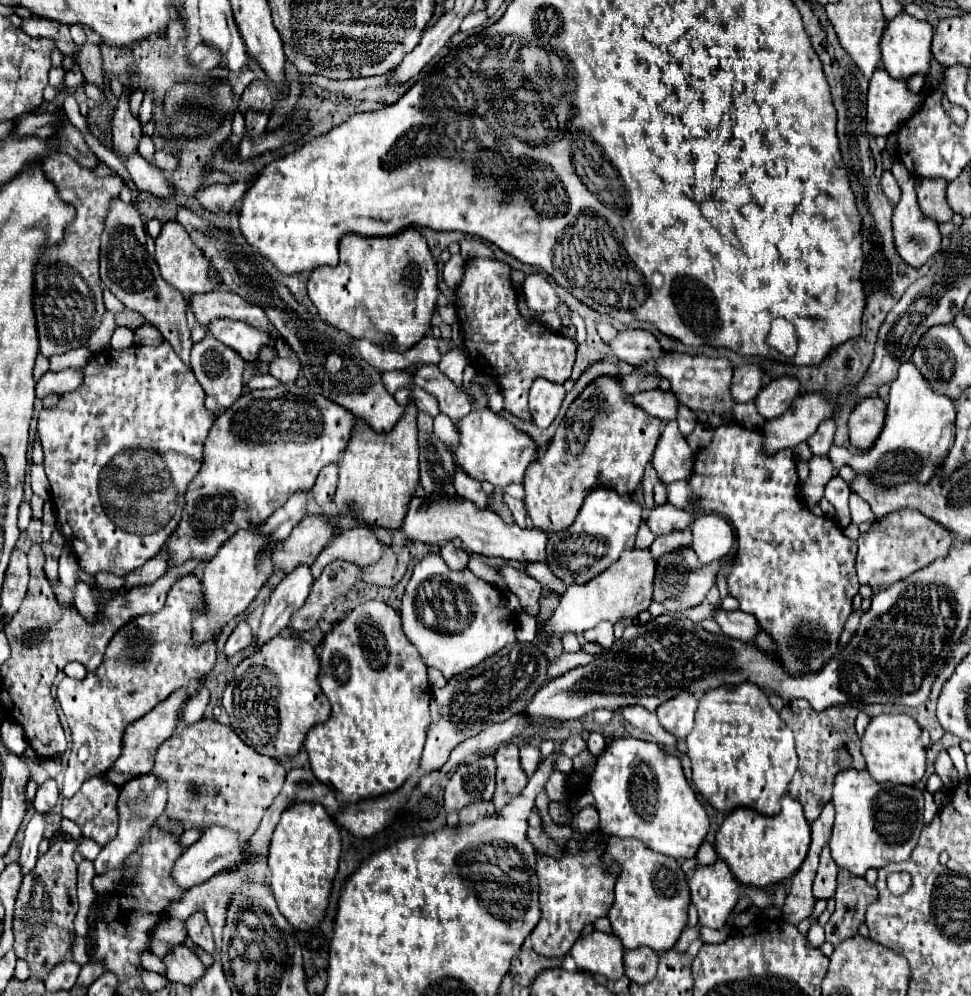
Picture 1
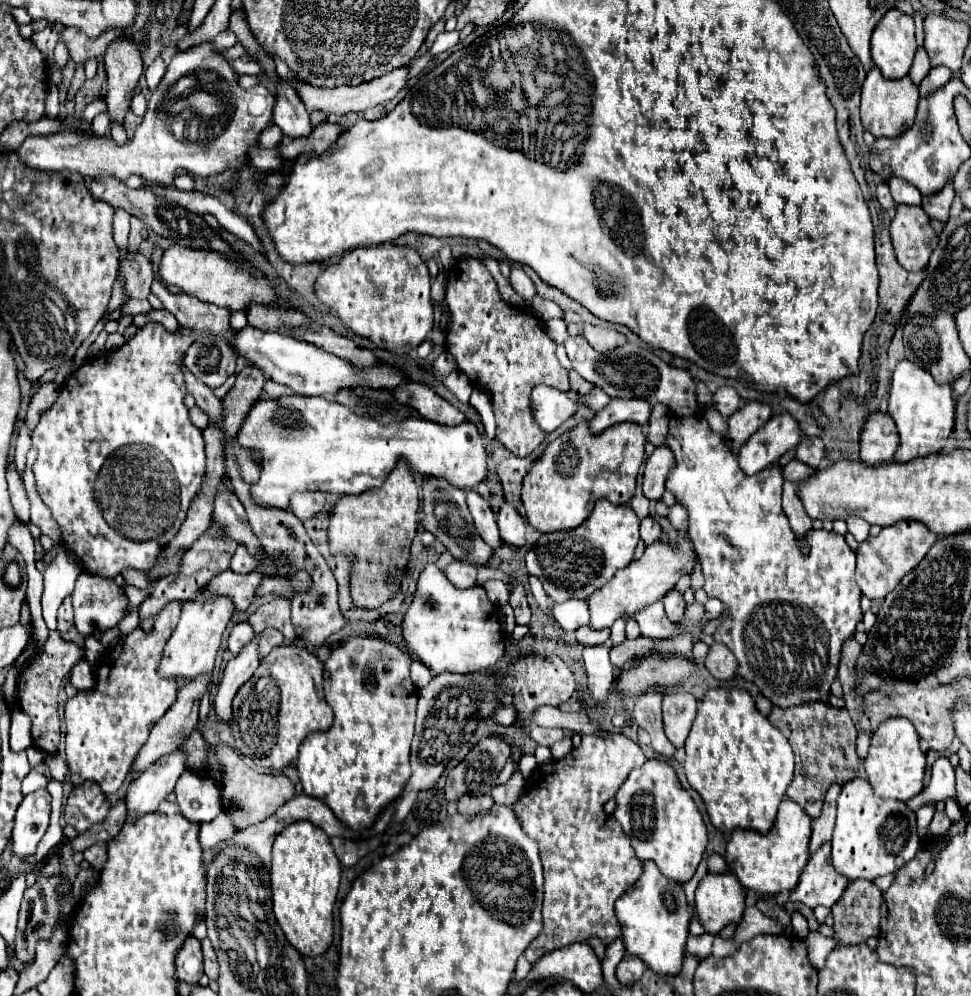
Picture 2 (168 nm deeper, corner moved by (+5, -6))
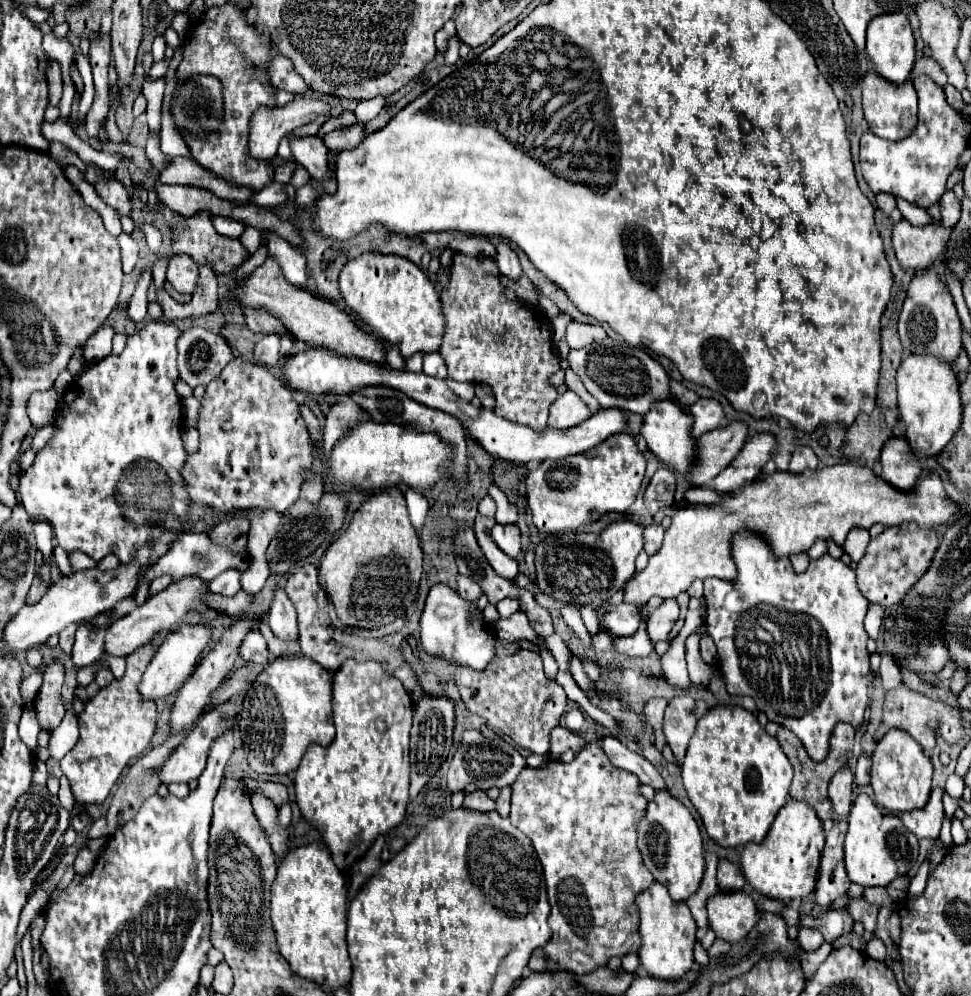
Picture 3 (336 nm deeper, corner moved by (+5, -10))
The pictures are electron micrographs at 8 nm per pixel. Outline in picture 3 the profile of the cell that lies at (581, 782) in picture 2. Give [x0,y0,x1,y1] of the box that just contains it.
[510,742,654,974]

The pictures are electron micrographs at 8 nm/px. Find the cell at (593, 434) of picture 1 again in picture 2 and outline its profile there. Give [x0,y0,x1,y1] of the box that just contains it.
[522,420,648,532]

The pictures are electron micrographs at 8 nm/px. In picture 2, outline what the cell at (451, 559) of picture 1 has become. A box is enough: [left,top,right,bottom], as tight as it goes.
[444,562,476,588]

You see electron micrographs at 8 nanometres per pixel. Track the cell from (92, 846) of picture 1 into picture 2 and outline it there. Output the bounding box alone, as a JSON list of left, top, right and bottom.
[84,844,106,870]

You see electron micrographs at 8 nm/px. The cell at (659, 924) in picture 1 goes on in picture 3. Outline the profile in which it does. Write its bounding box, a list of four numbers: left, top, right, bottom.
[638,882,696,980]

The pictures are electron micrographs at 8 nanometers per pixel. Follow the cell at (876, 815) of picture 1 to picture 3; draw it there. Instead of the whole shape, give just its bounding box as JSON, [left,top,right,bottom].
[846,794,918,886]

